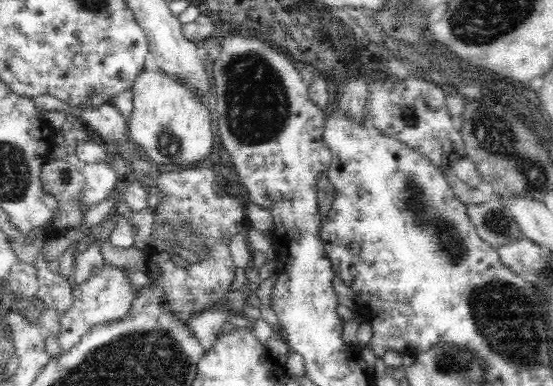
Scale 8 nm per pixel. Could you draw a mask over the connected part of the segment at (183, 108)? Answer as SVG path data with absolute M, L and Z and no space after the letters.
M142 69L136 77L135 83L131 88L133 96L133 110L127 123L126 136L132 143L136 144L138 149L142 149L148 156L149 163L152 166L198 166L202 165L206 158L217 149L213 142L212 135L212 117L213 110L209 105L198 98L194 90L186 86L182 79L176 79L170 75L160 72L146 72Z

